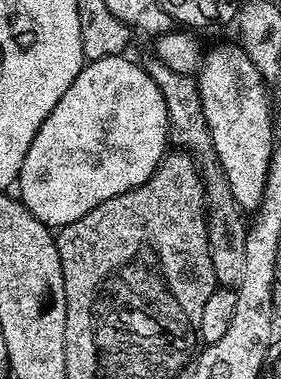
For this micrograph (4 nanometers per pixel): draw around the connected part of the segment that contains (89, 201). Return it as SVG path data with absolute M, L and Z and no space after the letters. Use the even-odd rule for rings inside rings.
M121 55L83 63L80 74L76 74L72 86L68 86L68 90L64 90L64 98L60 98L60 102L56 102L56 106L52 106L52 114L48 114L48 118L44 118L40 130L36 130L36 138L32 138L32 146L28 146L28 154L24 154L24 166L20 166L20 174L16 181L17 199L21 200L22 205L37 220L44 222L46 227L51 230L60 230L65 224L71 224L84 218L84 214L96 210L96 206L100 206L100 202L108 202L108 198L116 198L128 190L136 190L136 186L144 186L144 182L148 182L148 178L152 178L152 174L158 168L158 163L168 151L170 127L168 126L168 110L164 102L164 94L160 94L156 82L148 75L141 63L133 64L132 61L126 59L125 55Z

